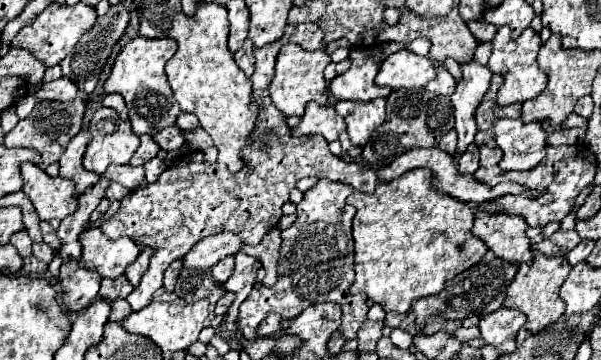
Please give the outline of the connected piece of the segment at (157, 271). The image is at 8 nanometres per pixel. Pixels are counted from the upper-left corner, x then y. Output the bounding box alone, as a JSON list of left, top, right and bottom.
[100,24,360,310]

